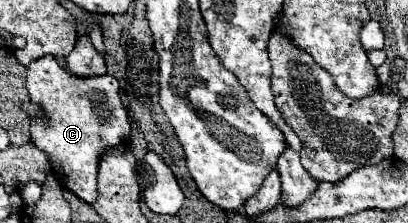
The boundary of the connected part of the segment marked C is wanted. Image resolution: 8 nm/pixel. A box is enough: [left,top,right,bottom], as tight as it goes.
[27,55,131,205]

